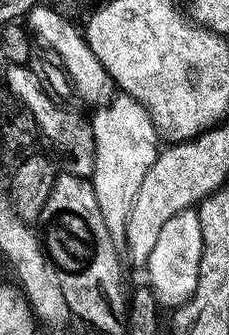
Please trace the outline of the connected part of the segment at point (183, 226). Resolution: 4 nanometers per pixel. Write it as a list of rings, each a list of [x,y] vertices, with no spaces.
[[[198,210],[173,213],[173,217],[165,221],[165,226],[153,245],[153,253],[149,253],[145,264],[148,279],[146,282],[164,308],[174,309],[189,301],[189,297],[193,297],[197,289],[197,273],[201,269],[202,252],[203,238]]]

